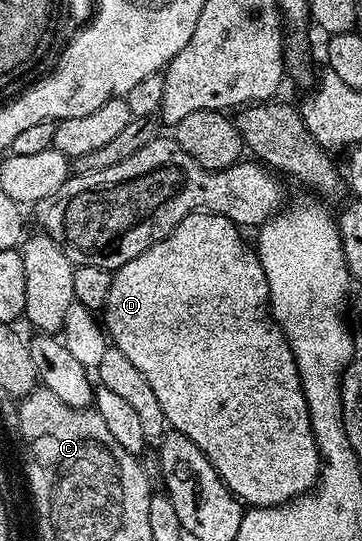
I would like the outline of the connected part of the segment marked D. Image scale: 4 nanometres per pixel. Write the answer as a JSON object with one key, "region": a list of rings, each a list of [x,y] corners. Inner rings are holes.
{"region":[[[215,213],[188,214],[162,241],[148,247],[148,251],[136,255],[136,259],[113,270],[112,291],[108,291],[108,303],[104,310],[104,329],[113,348],[124,351],[124,356],[137,367],[140,375],[148,379],[148,387],[152,387],[156,400],[164,410],[167,426],[173,432],[182,433],[192,439],[192,443],[200,447],[200,451],[210,460],[222,482],[243,506],[263,509],[273,505],[285,505],[293,497],[300,497],[313,489],[318,483],[319,473],[322,472],[322,457],[318,454],[316,439],[310,426],[310,412],[304,387],[300,383],[296,359],[292,355],[286,334],[282,332],[270,311],[270,288],[264,275],[264,267],[257,252],[251,246],[250,249],[246,246],[242,233],[243,230],[234,222]]]}

